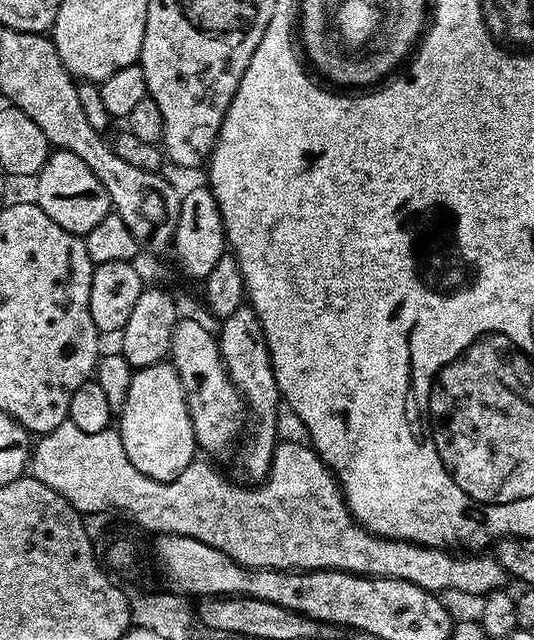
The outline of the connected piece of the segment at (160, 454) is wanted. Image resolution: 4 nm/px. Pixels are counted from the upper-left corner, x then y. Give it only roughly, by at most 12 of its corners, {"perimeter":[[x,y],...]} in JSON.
{"perimeter":[[172,364],[138,368],[119,410],[123,450],[173,480],[198,455]]}

